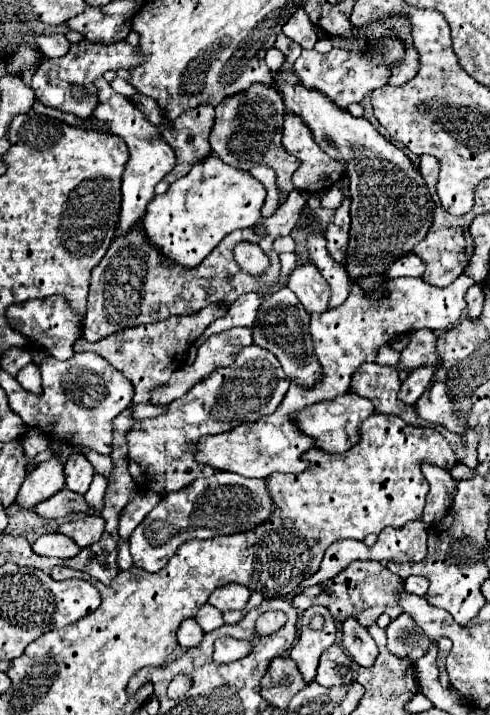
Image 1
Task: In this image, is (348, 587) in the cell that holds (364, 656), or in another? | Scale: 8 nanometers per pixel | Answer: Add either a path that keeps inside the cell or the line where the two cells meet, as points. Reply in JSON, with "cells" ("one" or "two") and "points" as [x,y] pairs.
{"cells":"two","points":[[338,625],[347,620],[347,618],[355,618],[355,620],[357,620],[357,622],[359,622],[361,626],[367,628]]}

